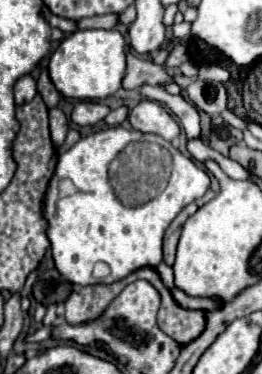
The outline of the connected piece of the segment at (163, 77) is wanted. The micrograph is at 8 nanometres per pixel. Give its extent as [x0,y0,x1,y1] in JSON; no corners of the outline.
[122,54,180,94]

